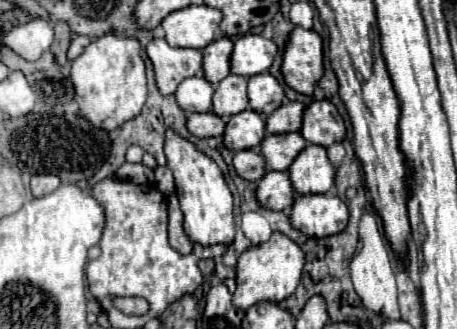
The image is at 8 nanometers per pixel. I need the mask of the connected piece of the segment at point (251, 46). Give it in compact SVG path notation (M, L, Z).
M242 35L234 43L234 57L232 61L232 73L236 75L258 75L266 73L270 65L274 63L278 53L278 45L272 39L266 39L262 35Z

